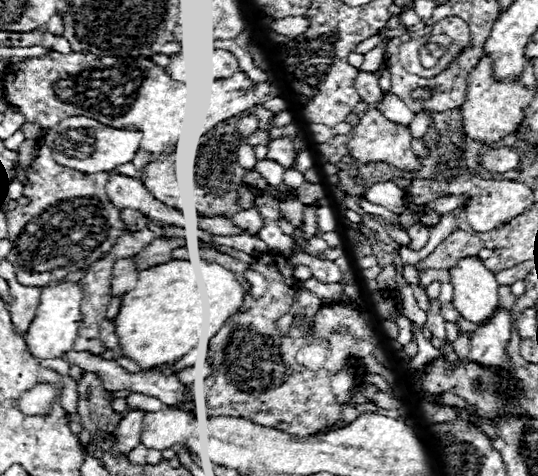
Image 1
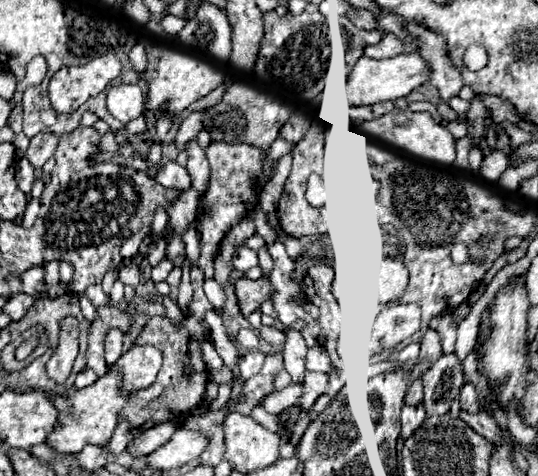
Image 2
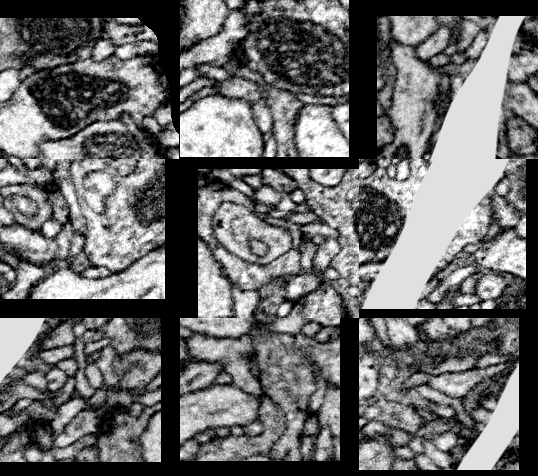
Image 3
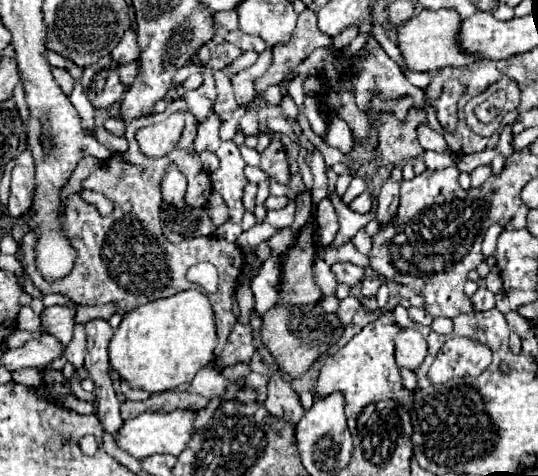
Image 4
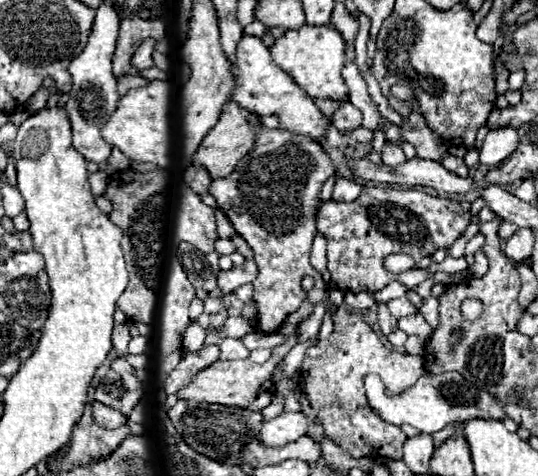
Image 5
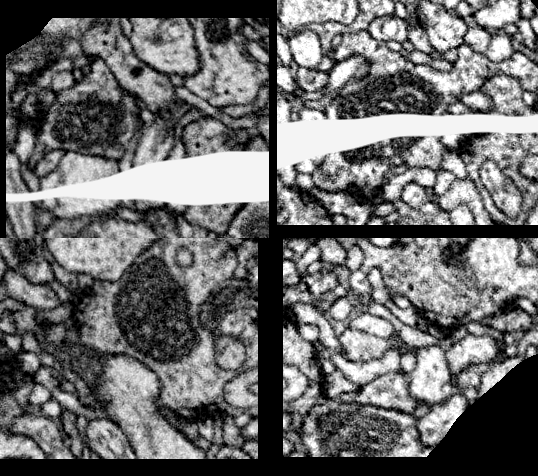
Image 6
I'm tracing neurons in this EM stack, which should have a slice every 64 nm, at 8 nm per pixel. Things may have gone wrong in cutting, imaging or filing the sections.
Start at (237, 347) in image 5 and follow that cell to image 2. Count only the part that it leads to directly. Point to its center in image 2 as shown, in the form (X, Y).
(250, 362)

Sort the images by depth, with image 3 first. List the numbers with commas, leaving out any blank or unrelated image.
3, 1, 4, 2, 6, 5

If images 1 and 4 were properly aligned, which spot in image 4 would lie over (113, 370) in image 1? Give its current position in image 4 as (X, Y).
(105, 377)

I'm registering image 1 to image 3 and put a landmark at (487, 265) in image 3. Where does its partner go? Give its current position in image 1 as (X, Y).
(257, 100)

